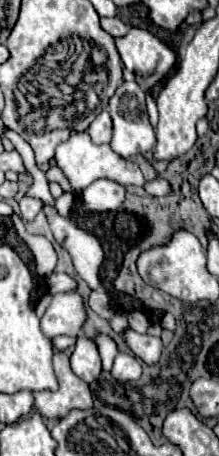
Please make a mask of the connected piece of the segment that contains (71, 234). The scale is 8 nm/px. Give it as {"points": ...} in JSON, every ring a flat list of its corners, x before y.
{"points":[[44,206,44,212,48,216,56,242,70,254,78,276,90,286,90,290,96,290,100,286,98,270,104,260,104,252,98,238,82,230,76,222,60,218,54,206]]}

